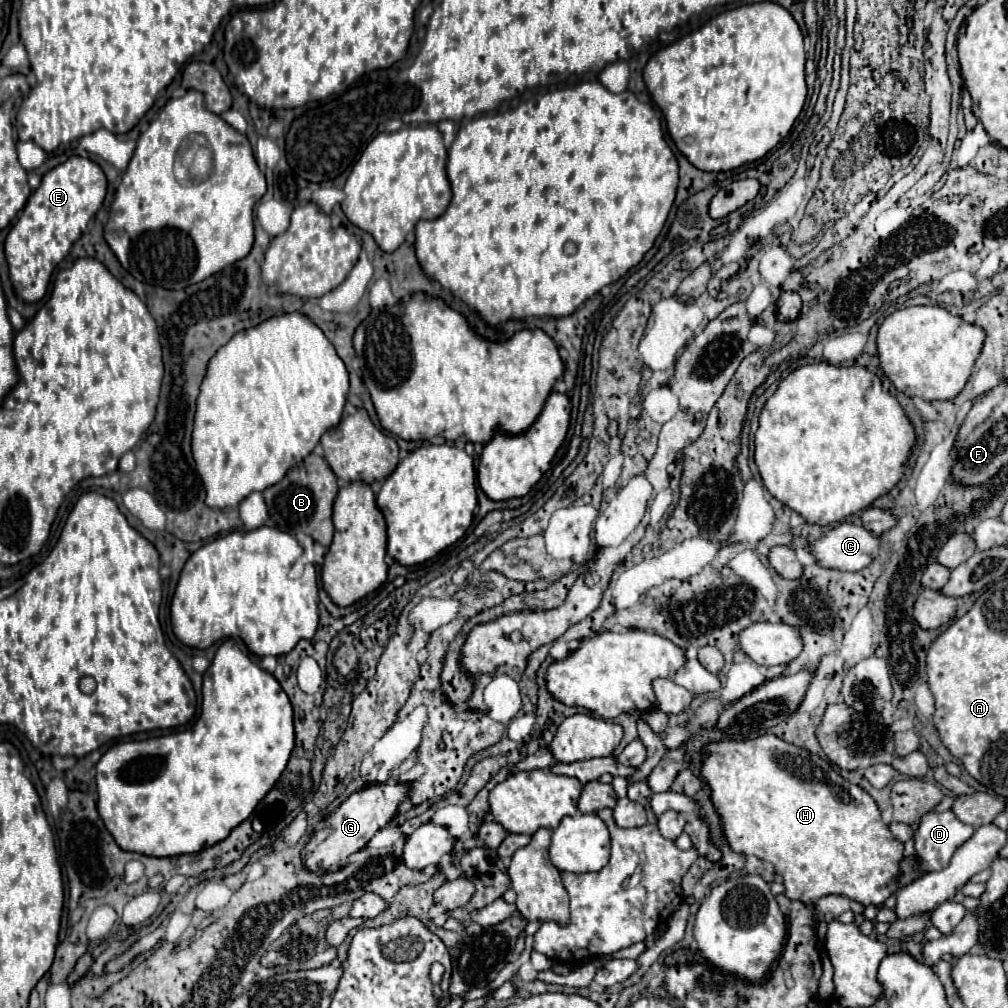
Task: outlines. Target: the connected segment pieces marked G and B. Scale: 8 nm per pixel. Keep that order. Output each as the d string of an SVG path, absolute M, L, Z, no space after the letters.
M385 783L385 785L369 785L353 795L347 797L347 801L341 803L341 807L331 813L325 819L325 827L315 831L307 845L301 851L301 859L307 865L307 869L329 869L331 865L343 863L351 853L359 851L375 833L377 829L385 827L391 817L397 813L397 807L401 801L407 799L407 785L405 783Z
M311 453L307 459L303 459L301 465L287 471L283 481L267 487L263 491L263 497L265 497L273 523L281 531L305 533L313 537L315 541L319 541L323 547L329 547L333 541L331 511L333 511L333 501L335 501L337 491L339 491L339 485L331 467L325 463L323 457Z

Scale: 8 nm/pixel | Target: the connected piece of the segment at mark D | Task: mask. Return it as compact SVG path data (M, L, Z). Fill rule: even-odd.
M929 811L921 817L919 829L915 831L915 853L921 863L921 871L939 871L949 865L951 855L961 847L971 835L973 827L961 823L955 813Z

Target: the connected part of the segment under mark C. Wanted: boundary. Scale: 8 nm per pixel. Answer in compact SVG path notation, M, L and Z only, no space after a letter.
M839 523L809 543L811 553L823 567L859 571L879 555L879 539L861 525Z

